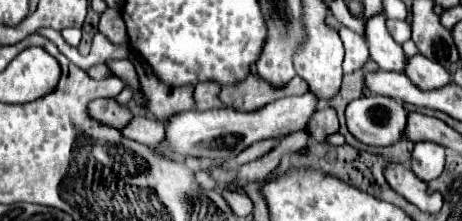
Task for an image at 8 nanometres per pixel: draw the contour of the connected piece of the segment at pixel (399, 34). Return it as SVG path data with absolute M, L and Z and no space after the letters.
M388 20L386 26L388 26L392 38L394 38L398 44L410 40L410 24L408 24L408 22L404 22L404 20Z

